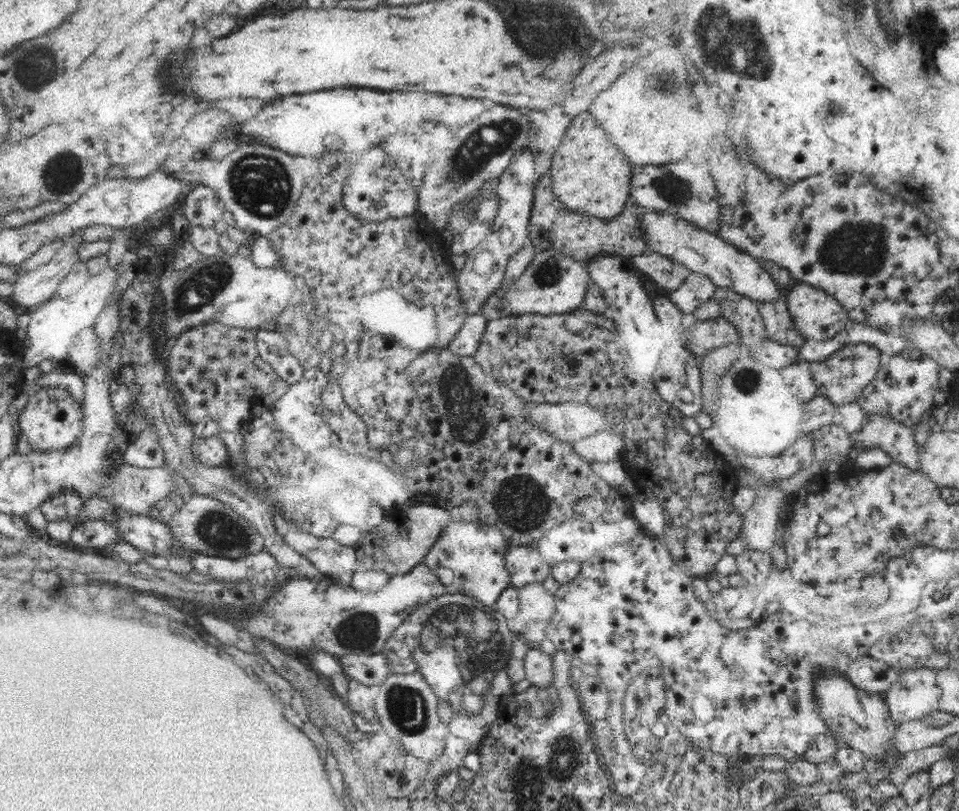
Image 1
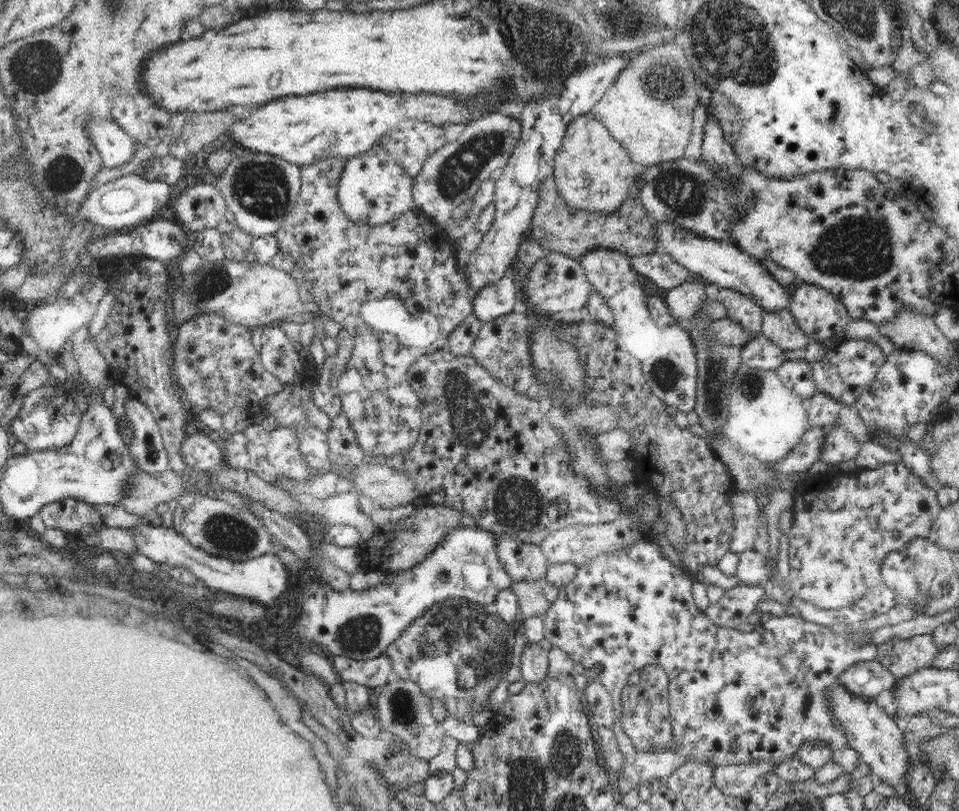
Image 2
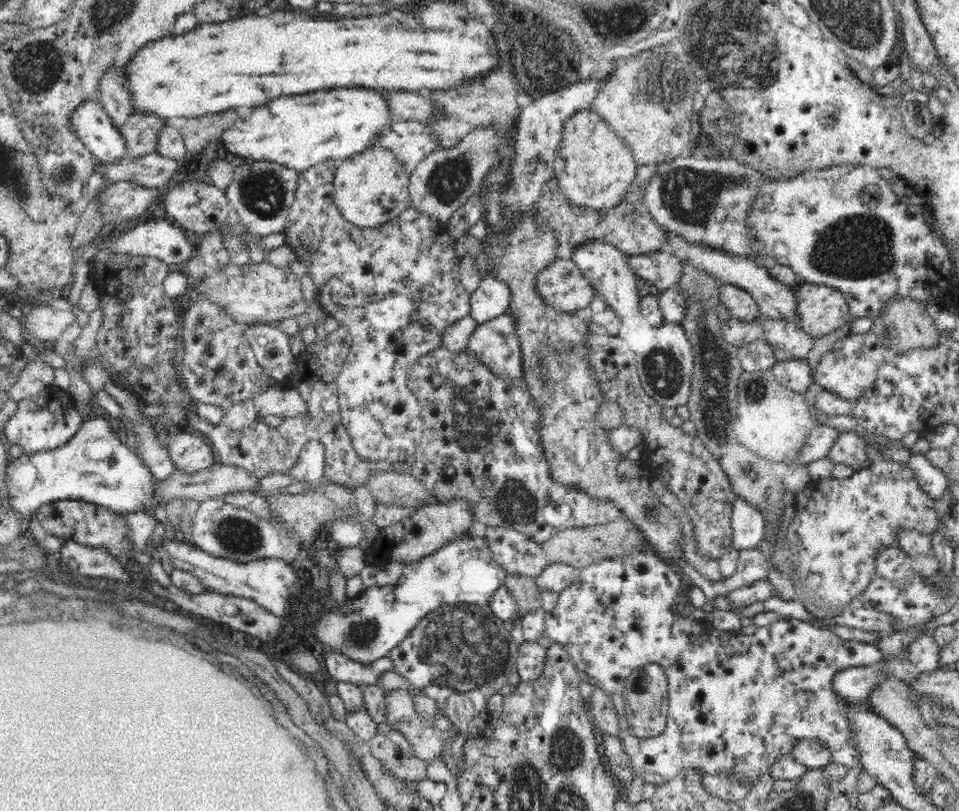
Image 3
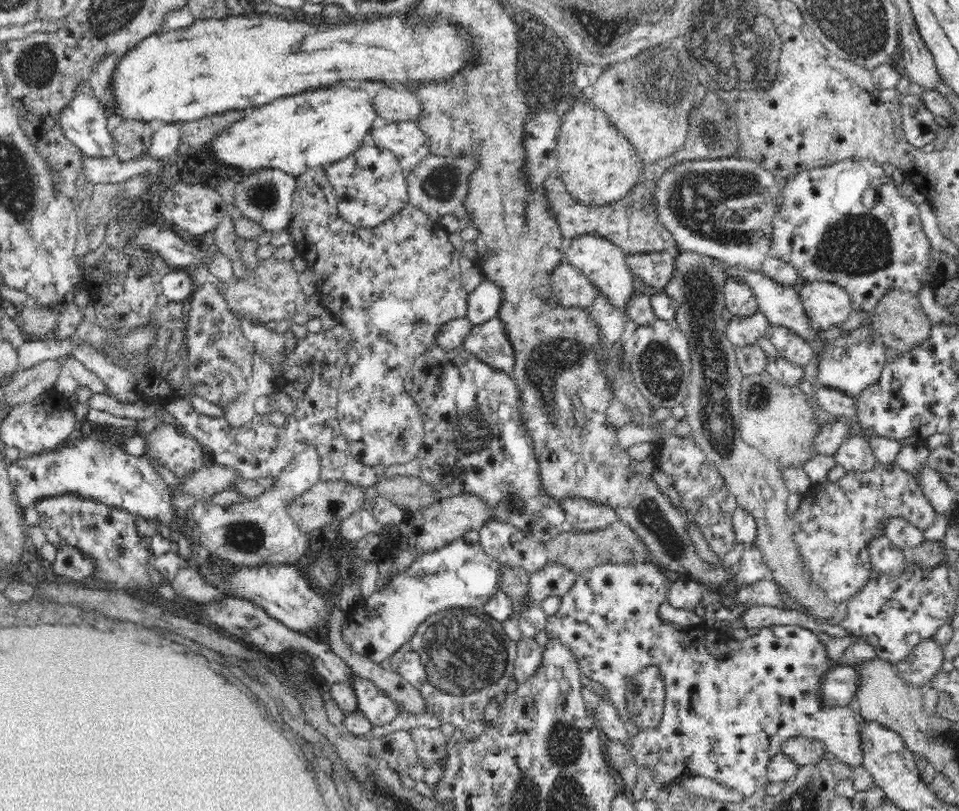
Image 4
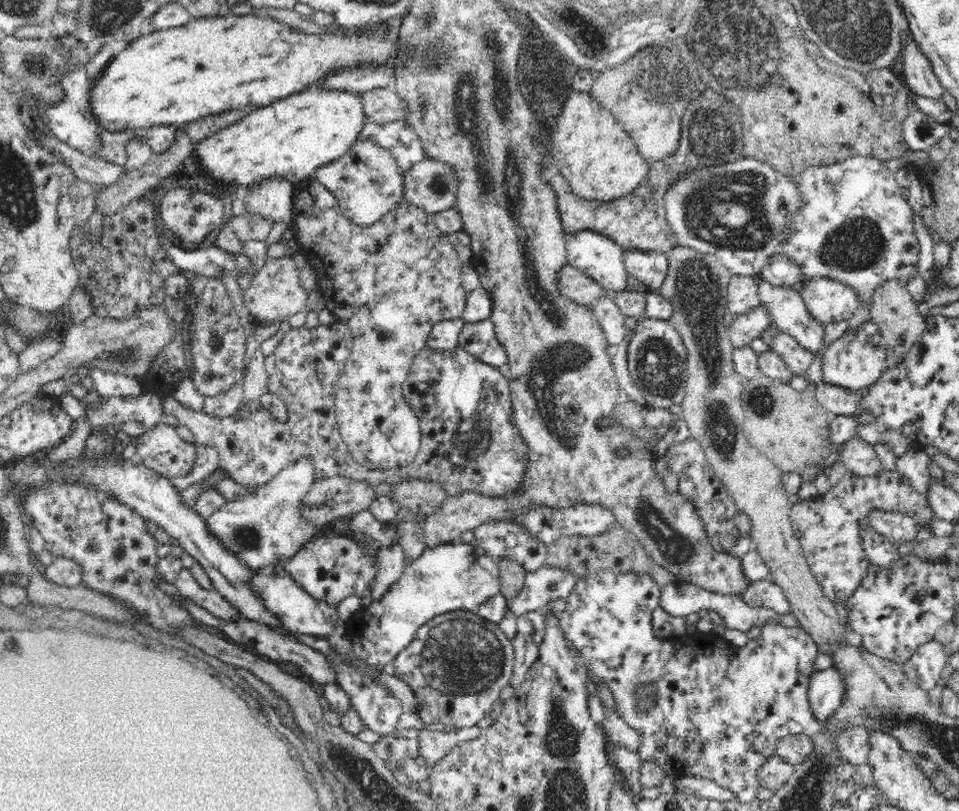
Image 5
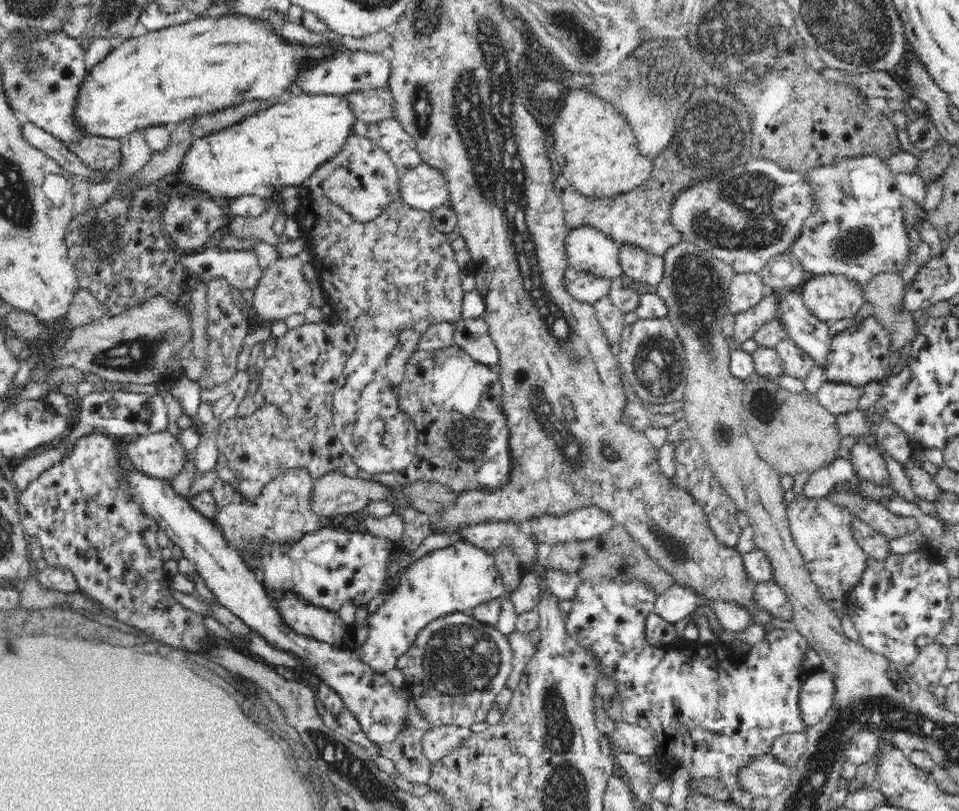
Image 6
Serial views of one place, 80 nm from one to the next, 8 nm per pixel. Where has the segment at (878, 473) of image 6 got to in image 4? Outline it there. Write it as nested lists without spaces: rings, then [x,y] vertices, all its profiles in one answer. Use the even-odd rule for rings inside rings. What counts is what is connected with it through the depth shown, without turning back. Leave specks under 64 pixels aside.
[[[855,430],[840,442],[840,446],[831,456],[837,465],[841,465],[850,473],[870,470],[878,461],[868,441]]]

